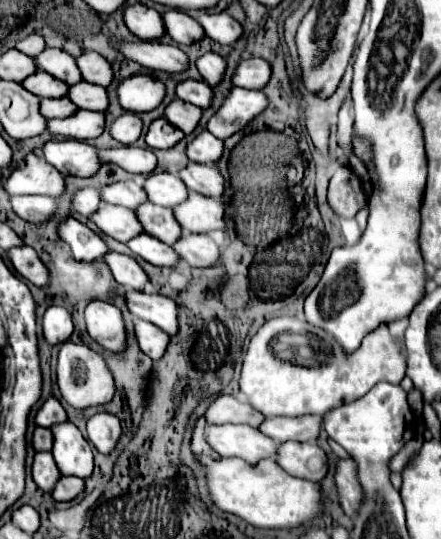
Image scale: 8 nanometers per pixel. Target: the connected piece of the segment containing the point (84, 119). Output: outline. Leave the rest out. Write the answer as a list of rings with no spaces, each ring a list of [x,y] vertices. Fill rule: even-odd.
[[[76,110],[68,118],[48,120],[46,130],[54,136],[76,138],[76,140],[98,138],[104,130],[104,114],[102,112],[90,112],[90,110]]]

